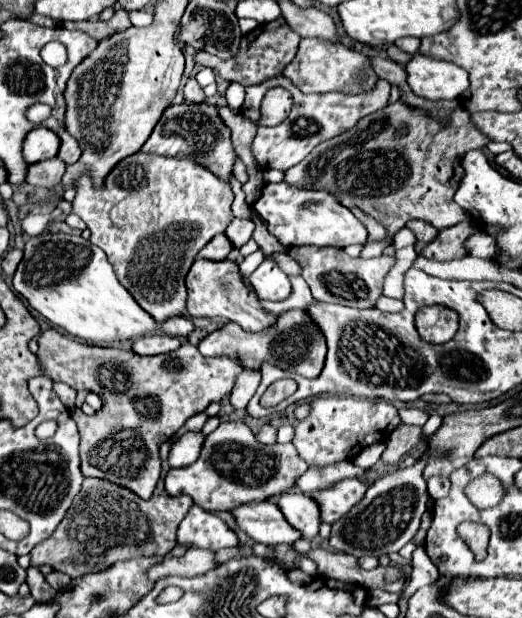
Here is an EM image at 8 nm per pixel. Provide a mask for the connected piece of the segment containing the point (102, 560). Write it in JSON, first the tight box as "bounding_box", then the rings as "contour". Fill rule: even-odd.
{"bounding_box":[31,478,193,578],"contour":[[[83,478],[83,490],[59,522],[57,530],[31,550],[31,564],[49,564],[51,568],[79,578],[101,572],[119,560],[137,556],[167,554],[175,548],[175,532],[193,500],[189,496],[153,496],[141,500],[127,488],[119,488],[101,478]]]}

